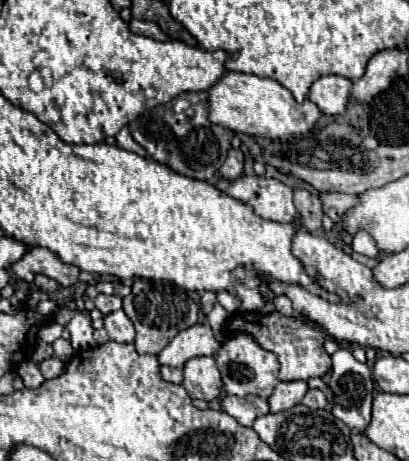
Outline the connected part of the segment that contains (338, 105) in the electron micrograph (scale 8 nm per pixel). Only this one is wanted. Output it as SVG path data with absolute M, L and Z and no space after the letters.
M339 75L319 77L309 89L309 101L313 101L325 115L343 115L351 97L351 81Z

